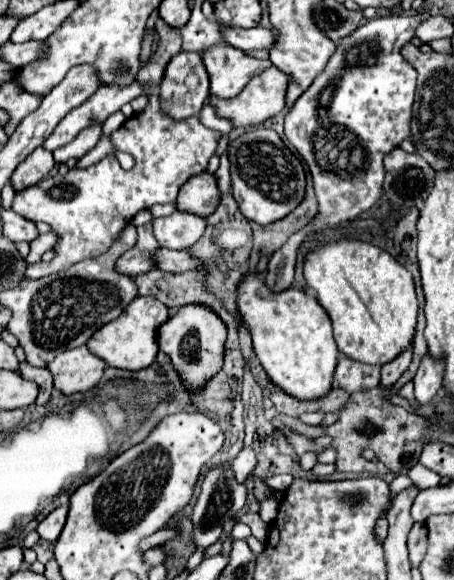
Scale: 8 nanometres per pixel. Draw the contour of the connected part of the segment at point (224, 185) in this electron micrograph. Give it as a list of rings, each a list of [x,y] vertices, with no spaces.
[[[230,143],[228,144],[225,152],[220,157],[220,165],[215,172],[215,176],[218,182],[218,188],[222,192],[222,195],[228,193],[231,190],[231,178],[230,178],[230,162],[228,159],[230,149]]]

